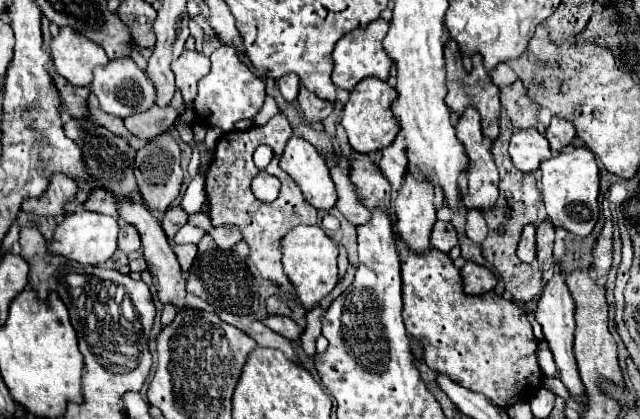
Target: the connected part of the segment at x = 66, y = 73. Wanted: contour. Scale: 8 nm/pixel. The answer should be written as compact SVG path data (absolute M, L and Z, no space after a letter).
M61 27L59 35L51 41L51 57L55 71L71 85L87 87L93 81L93 67L109 63L105 51L93 41L85 39L73 27Z

